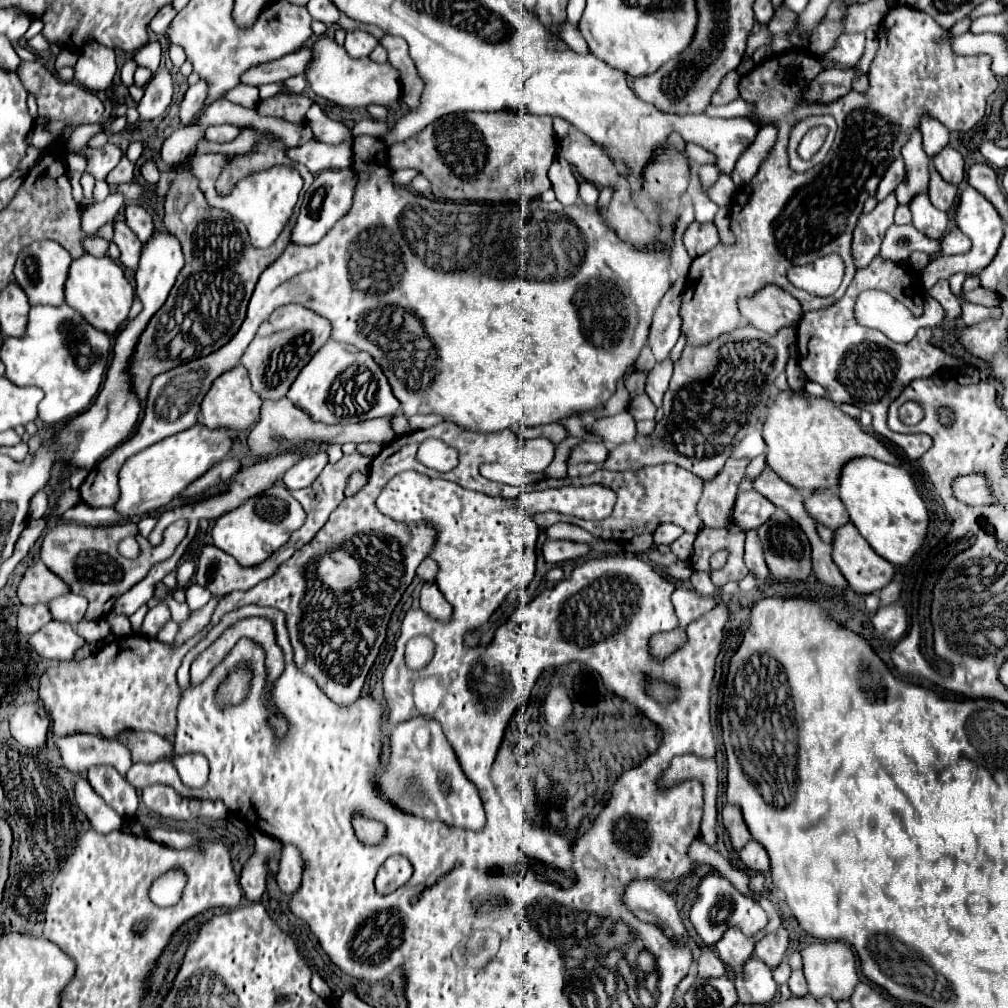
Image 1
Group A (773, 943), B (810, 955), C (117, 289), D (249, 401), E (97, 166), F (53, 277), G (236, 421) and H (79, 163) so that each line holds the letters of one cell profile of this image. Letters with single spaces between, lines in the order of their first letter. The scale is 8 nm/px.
A
B
C
D G
E
F
H

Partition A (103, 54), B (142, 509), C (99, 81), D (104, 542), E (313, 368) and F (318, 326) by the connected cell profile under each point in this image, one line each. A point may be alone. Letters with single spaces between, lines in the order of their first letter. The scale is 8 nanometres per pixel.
A C
B
D
E
F

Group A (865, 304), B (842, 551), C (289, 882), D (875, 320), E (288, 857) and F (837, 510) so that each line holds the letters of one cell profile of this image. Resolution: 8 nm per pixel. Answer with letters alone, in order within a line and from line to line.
A D
B
C E
F

